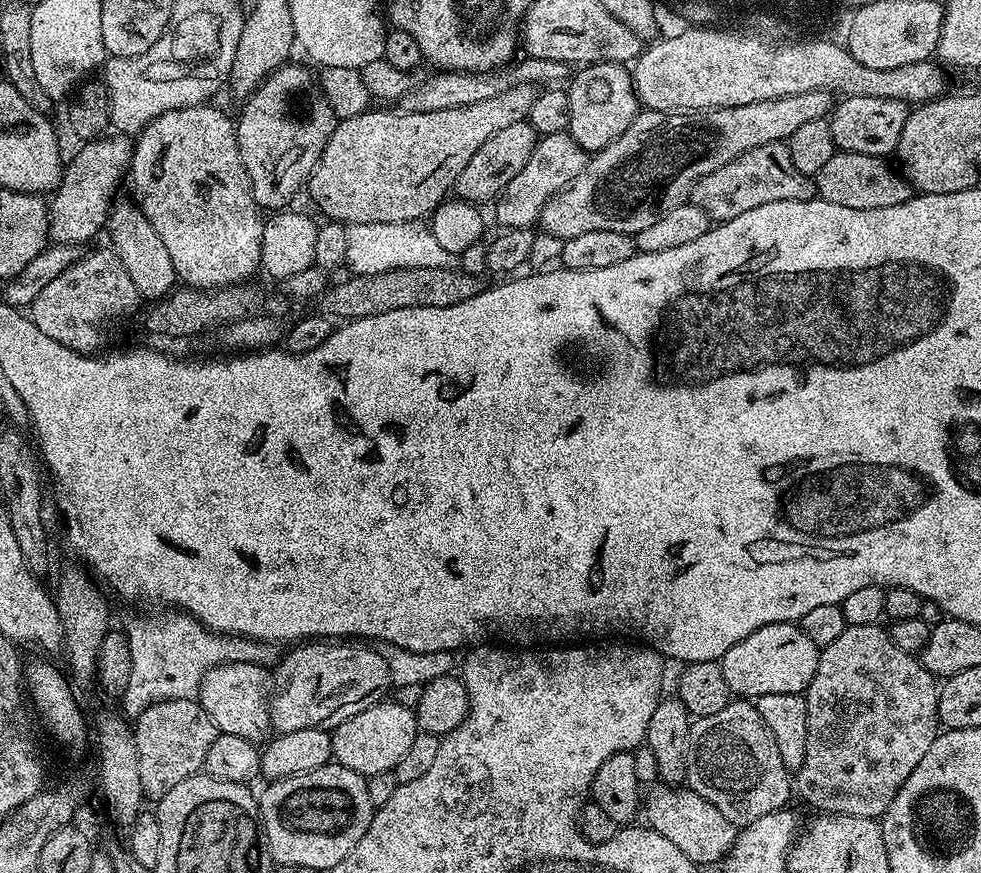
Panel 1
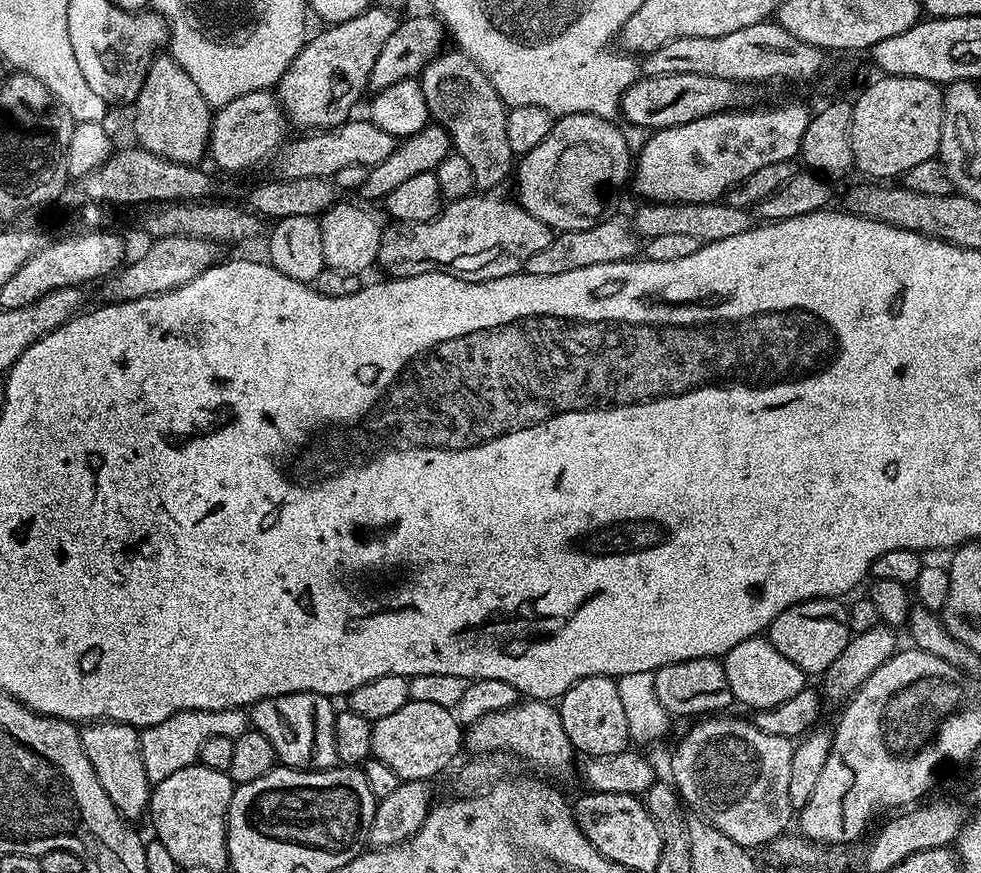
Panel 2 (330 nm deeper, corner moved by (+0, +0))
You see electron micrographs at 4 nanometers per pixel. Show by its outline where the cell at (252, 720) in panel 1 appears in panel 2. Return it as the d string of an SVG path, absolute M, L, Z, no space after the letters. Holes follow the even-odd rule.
M295 692L281 696L268 696L250 708L250 724L253 729L266 738L270 738L270 746L274 746L277 761L286 768L307 769L308 764L320 748L324 748L324 756L328 762L336 760L334 742L330 739L329 701L313 692Z

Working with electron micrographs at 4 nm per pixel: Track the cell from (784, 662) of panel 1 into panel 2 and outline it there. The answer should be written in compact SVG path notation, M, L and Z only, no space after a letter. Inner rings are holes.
M821 598L807 600L801 604L790 606L774 618L774 622L766 630L766 638L782 654L782 658L790 658L794 666L798 666L806 674L822 674L846 650L850 639L850 629L845 623L848 619L848 608L839 599Z

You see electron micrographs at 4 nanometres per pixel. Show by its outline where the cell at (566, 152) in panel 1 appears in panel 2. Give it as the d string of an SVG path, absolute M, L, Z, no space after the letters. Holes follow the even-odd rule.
M473 194L461 200L445 203L441 207L440 213L428 224L389 223L389 228L385 227L380 233L380 245L378 246L378 254L376 255L379 267L384 267L388 271L385 273L392 278L398 276L417 276L418 274L426 274L427 272L449 272L451 276L459 276L462 280L475 282L478 280L493 280L494 278L502 278L503 276L517 275L523 269L525 262L530 258L530 254L538 254L538 250L546 250L546 246L550 246L554 232L553 229L547 228L545 224L540 222L538 218L530 215L515 199L495 200L494 197L496 196L492 194Z

